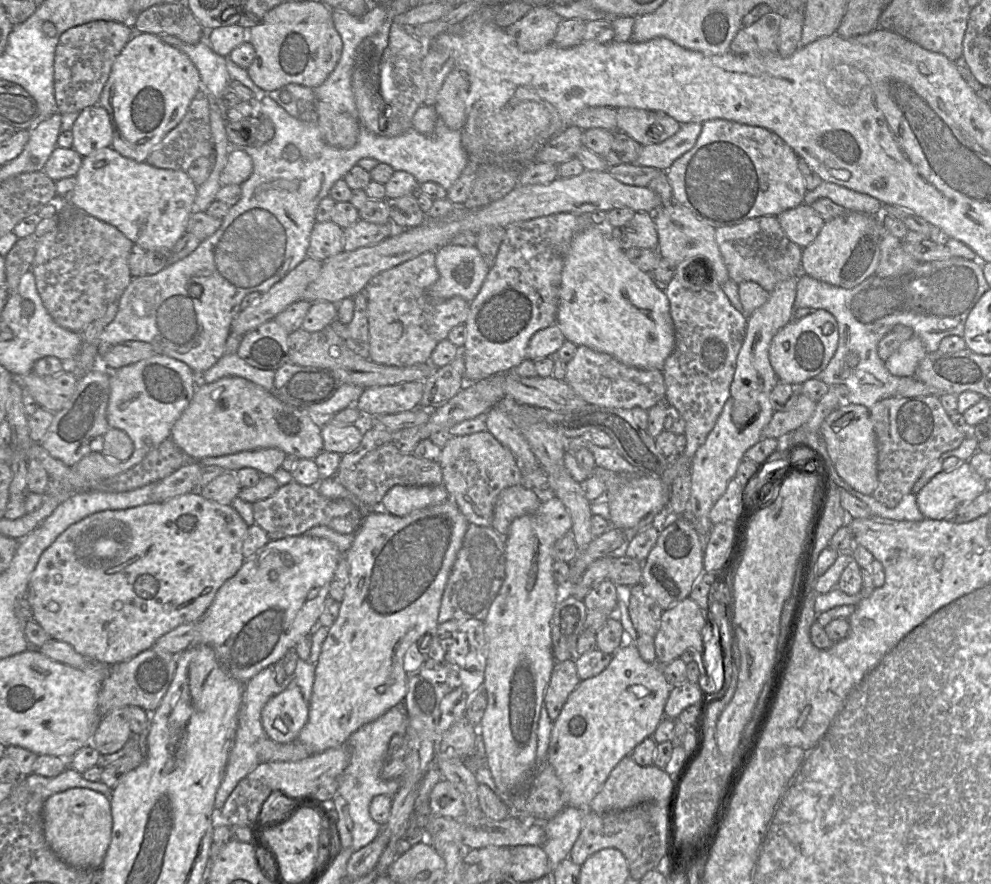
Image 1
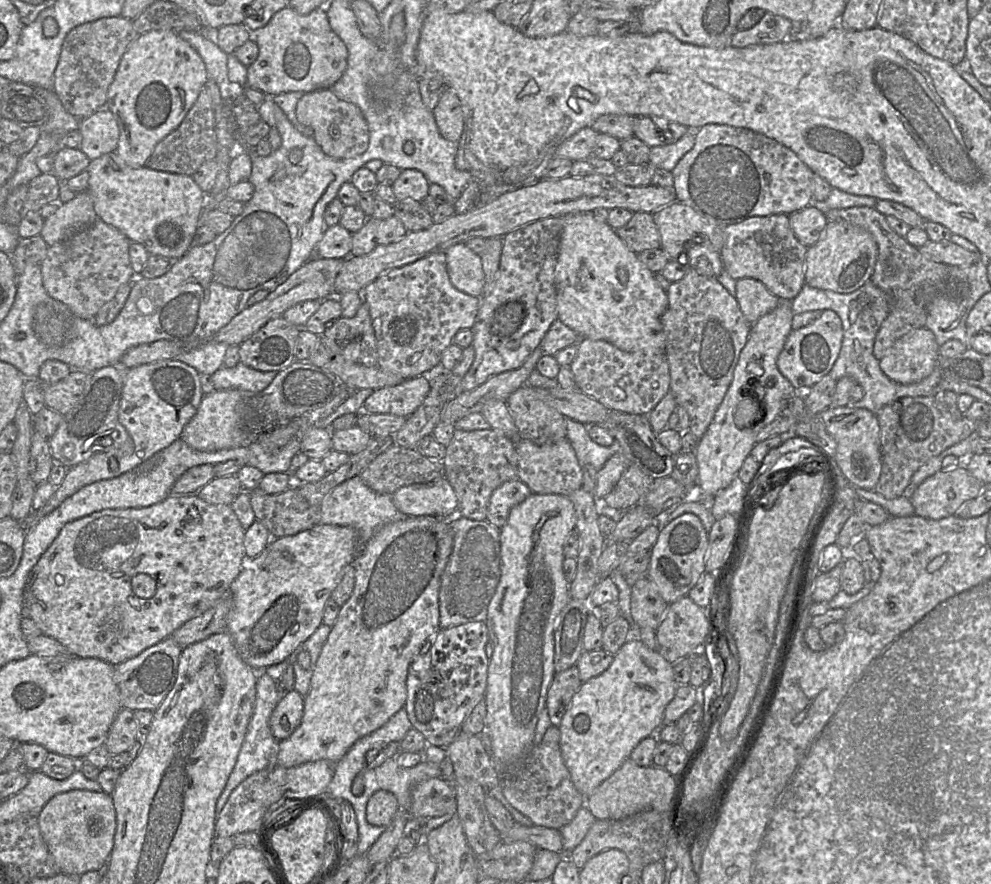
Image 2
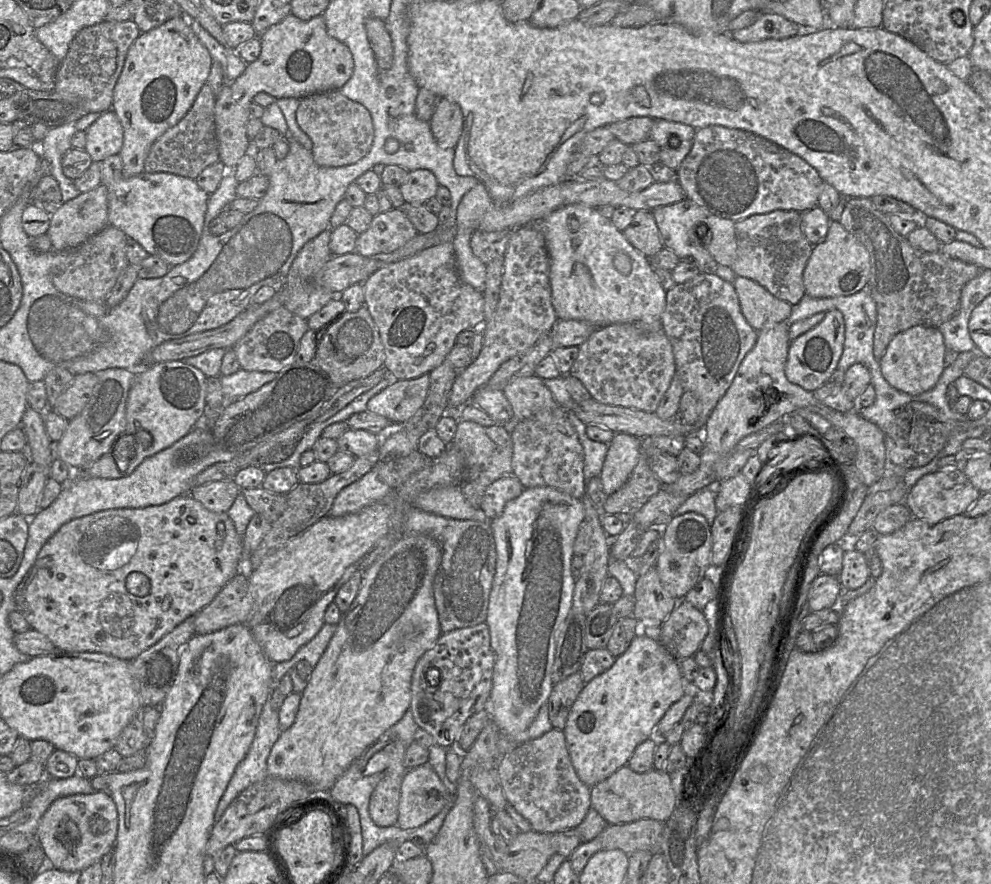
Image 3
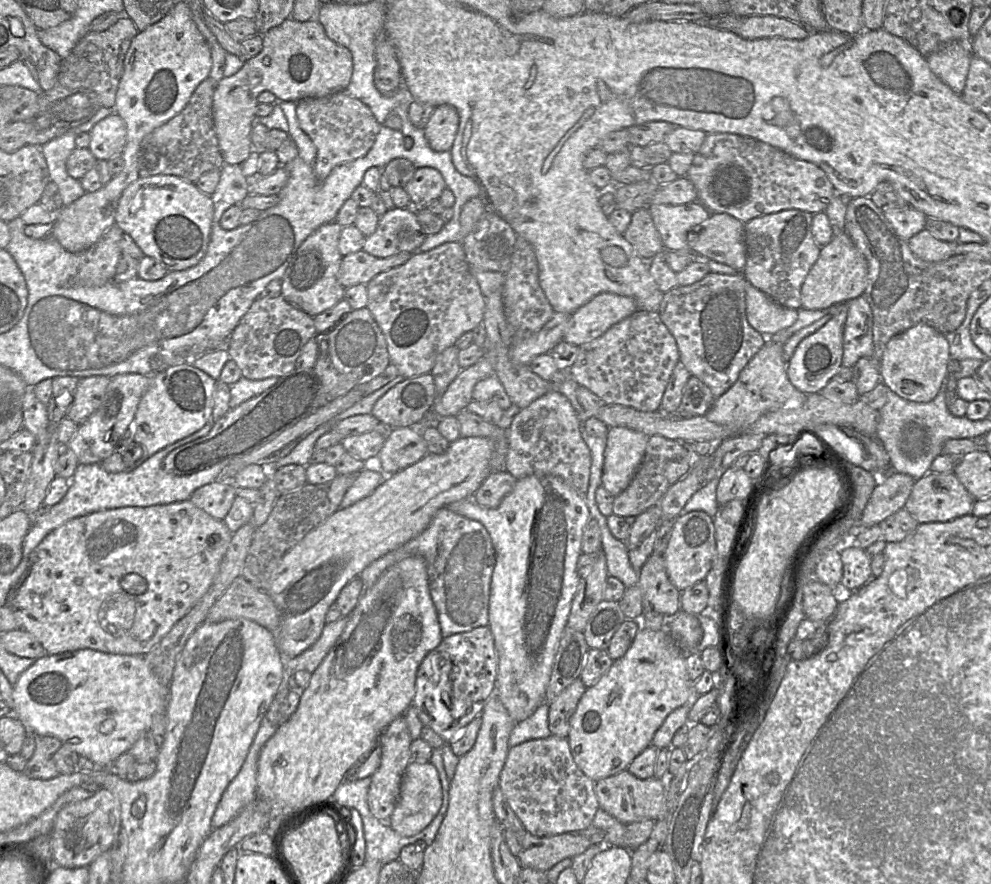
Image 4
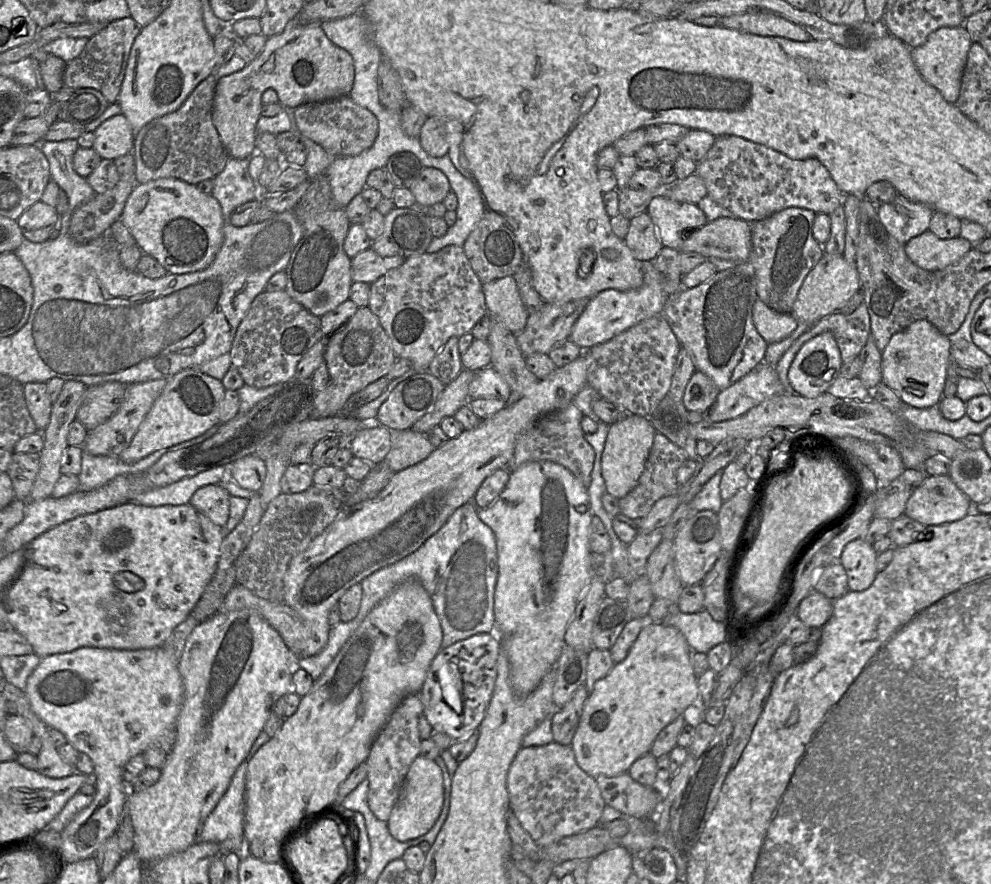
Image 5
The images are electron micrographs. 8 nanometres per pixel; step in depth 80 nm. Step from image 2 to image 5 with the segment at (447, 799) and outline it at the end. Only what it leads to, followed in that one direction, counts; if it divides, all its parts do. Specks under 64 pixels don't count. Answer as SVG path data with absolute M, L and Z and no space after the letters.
M418 755L408 770L400 797L387 820L390 834L400 842L426 834L437 821L443 801L444 786L441 769L434 760Z

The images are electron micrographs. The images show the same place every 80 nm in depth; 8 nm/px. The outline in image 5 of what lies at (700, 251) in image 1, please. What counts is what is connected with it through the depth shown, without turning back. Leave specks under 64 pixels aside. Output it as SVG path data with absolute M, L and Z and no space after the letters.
M663 192L657 193L648 205L651 217L664 247L679 250L689 232L707 224L707 217L697 204L677 202Z

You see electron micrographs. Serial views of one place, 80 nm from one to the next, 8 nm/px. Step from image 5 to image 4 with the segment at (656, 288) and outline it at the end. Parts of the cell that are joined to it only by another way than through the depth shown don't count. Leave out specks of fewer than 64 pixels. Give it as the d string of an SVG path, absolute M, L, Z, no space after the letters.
M600 293L571 314L563 341L580 347L637 311L638 306L631 297Z

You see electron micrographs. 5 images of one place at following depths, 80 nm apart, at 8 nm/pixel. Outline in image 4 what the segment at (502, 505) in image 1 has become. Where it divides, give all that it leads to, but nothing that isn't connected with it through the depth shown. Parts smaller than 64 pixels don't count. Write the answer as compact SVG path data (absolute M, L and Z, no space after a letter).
M506 470L491 472L474 494L474 500L486 508L496 508L509 494L517 479Z

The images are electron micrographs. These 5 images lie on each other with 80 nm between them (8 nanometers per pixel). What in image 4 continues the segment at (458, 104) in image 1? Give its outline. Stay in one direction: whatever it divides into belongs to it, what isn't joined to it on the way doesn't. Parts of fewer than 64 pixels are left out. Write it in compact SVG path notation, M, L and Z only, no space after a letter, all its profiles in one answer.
M437 106L425 127L430 147L437 152L451 151L459 125L460 116L454 106Z

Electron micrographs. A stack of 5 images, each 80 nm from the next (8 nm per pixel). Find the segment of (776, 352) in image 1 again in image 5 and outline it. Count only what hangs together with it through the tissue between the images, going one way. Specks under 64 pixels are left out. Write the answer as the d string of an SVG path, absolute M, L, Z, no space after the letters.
M831 332L807 341L796 354L788 371L793 390L807 398L826 393L840 376L842 358Z

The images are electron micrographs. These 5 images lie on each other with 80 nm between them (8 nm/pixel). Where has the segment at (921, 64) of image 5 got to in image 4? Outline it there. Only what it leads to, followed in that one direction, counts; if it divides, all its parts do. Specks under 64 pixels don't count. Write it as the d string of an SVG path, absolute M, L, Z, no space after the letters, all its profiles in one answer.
M950 41L926 56L931 71L955 93L961 94L970 66L969 42Z

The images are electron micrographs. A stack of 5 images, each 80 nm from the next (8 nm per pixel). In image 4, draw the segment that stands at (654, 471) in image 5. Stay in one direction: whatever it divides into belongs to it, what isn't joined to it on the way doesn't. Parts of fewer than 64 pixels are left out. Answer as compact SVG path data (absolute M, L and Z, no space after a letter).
M662 436L649 437L645 455L628 487L614 497L613 514L620 517L638 516L651 506L657 505L670 487L664 474L664 468L668 461L685 459L683 443L670 440Z

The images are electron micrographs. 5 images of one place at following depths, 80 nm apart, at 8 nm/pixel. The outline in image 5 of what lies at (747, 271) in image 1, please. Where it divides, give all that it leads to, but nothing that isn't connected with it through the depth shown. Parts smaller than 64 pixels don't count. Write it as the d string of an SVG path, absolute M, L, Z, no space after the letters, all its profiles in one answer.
M788 207L769 217L751 223L749 261L756 274L756 289L760 300L779 313L791 313L798 292L808 275L822 258L824 250L813 236L816 213Z

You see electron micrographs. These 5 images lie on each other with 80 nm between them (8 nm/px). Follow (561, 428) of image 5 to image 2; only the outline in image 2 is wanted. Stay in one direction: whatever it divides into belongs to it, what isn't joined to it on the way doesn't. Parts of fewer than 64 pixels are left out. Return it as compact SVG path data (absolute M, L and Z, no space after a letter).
M564 437L556 442L536 445L528 439L518 439L515 443L517 455L517 479L527 485L532 493L561 494L568 496L582 488L583 473L575 451Z

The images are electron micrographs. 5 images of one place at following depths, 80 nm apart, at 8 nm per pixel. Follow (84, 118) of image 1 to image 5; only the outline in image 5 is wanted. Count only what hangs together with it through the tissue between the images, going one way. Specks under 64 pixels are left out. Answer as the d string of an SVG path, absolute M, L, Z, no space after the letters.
M123 114L108 118L93 133L94 142L92 148L102 159L114 160L132 153L135 134Z

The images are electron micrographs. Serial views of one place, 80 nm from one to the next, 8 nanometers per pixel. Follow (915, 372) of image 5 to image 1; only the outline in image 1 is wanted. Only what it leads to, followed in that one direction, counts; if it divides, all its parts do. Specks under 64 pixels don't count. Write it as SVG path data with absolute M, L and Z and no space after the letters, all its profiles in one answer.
M917 336L901 344L901 346L884 361L885 367L897 377L914 377L919 363L926 356L927 351Z

